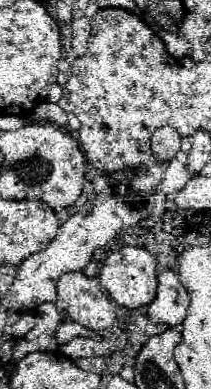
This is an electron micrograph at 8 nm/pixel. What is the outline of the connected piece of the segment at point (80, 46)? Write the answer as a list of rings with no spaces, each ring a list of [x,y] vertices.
[[[79,17],[79,19],[73,19],[71,23],[71,29],[73,29],[73,51],[77,55],[83,53],[85,49],[85,43],[87,43],[87,37],[89,37],[89,19],[87,17]]]

